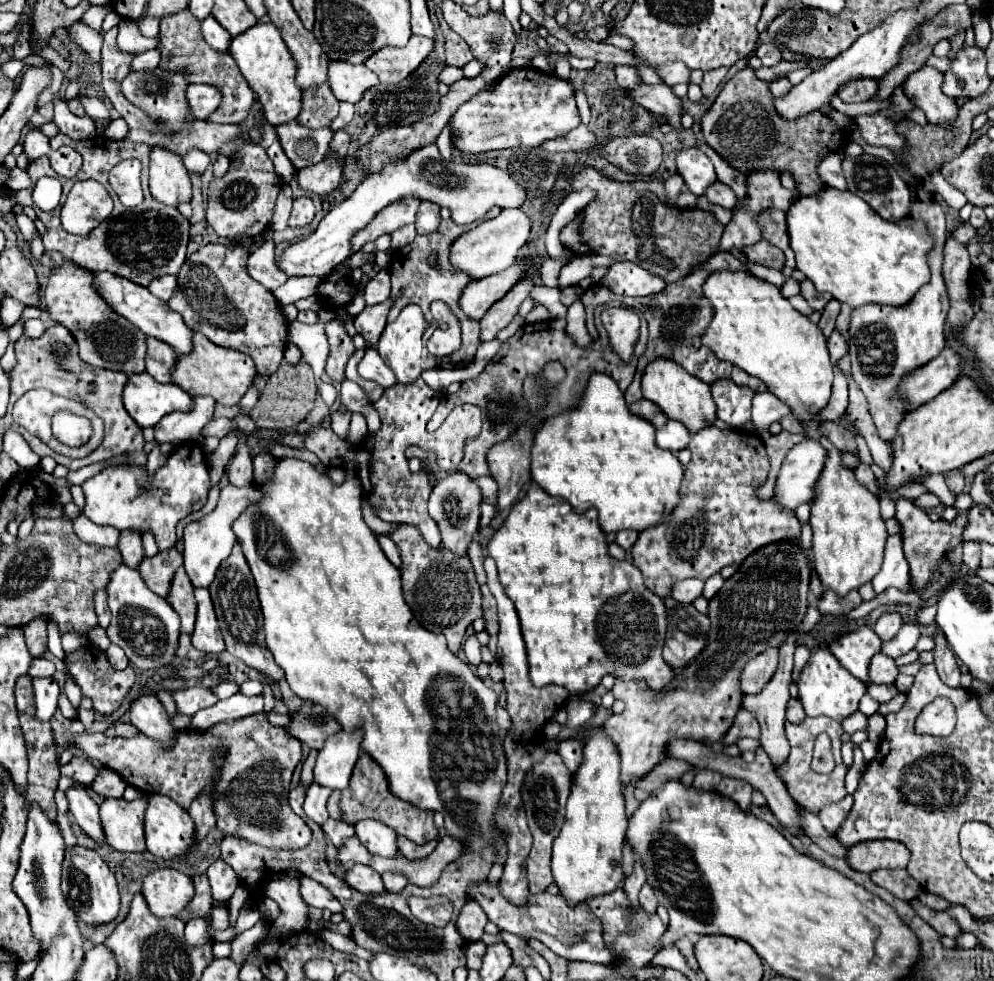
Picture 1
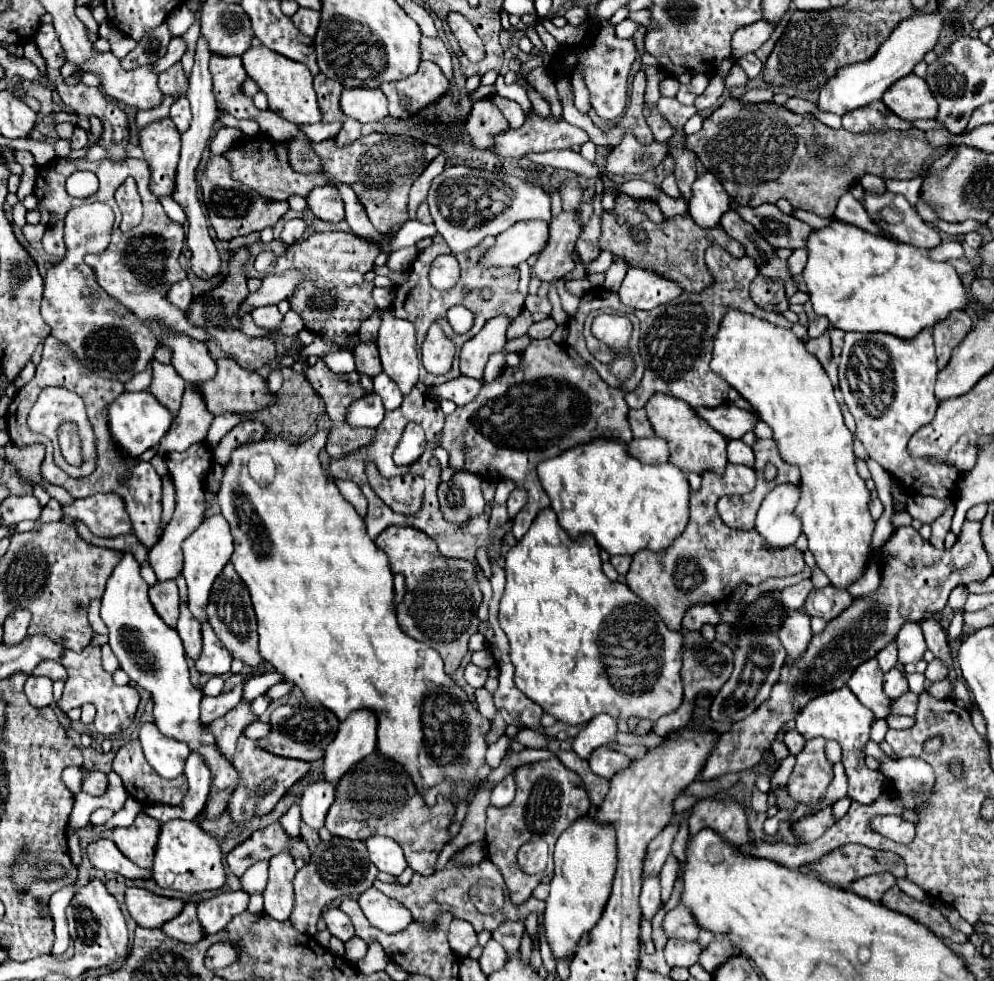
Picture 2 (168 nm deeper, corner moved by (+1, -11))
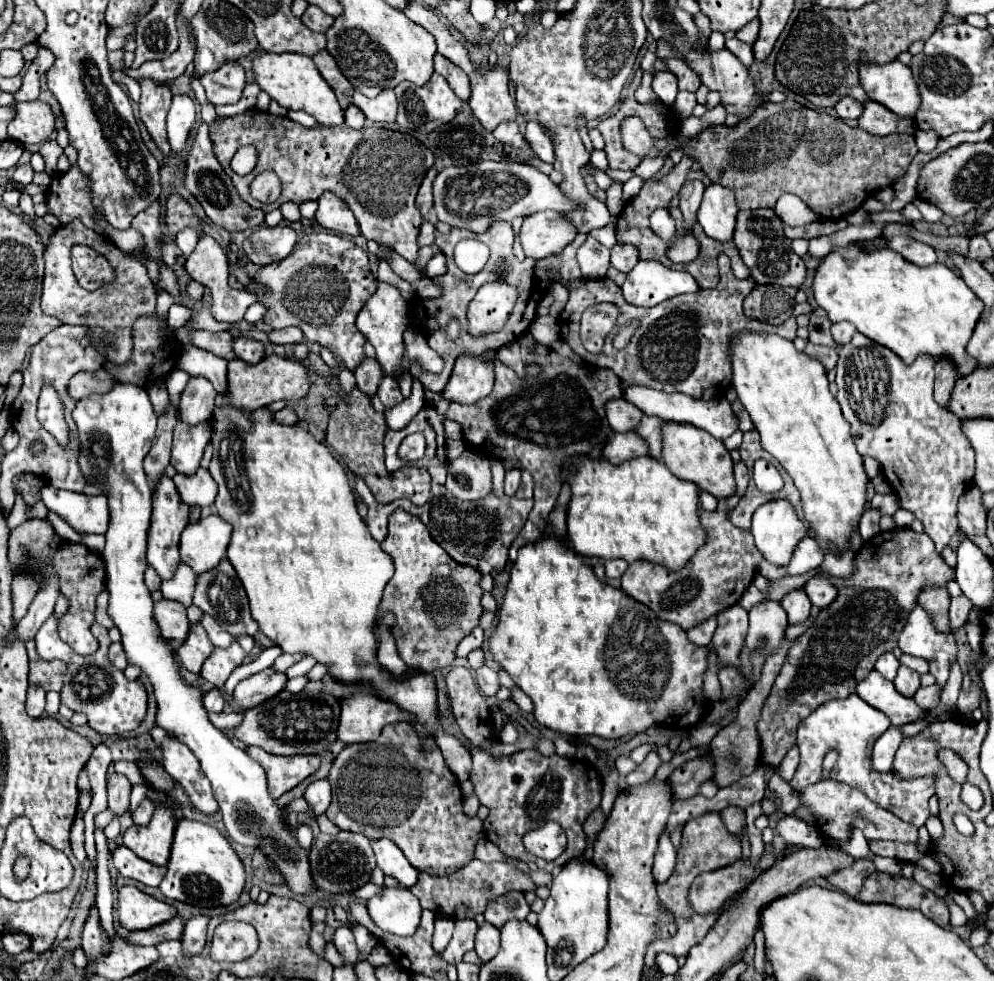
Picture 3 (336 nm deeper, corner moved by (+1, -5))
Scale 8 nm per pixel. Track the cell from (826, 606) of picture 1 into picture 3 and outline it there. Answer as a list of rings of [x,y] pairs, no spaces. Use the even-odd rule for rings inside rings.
[[[812,577],[812,579],[804,585],[804,591],[806,591],[806,595],[810,597],[812,605],[816,605],[816,607],[820,607],[820,609],[828,607],[828,605],[834,601],[834,597],[838,595],[838,589],[836,589],[828,579],[824,579],[824,577]]]

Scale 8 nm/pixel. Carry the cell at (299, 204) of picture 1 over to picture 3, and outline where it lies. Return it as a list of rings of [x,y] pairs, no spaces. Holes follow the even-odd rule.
[[[288,225],[258,227],[244,243],[246,257],[256,265],[278,263],[286,259],[296,245],[296,233]]]

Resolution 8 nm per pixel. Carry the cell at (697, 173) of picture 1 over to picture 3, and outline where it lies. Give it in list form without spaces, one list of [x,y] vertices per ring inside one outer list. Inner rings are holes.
[[[716,183],[708,185],[698,211],[698,223],[704,229],[704,233],[720,243],[732,241],[736,215],[738,207],[734,201],[734,193]]]

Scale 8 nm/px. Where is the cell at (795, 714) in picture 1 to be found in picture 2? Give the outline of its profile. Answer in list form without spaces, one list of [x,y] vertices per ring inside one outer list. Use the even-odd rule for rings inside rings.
[[[788,731],[788,733],[784,735],[784,743],[786,743],[786,747],[790,749],[790,753],[796,755],[796,753],[800,753],[800,749],[804,747],[806,739],[804,739],[798,731]]]

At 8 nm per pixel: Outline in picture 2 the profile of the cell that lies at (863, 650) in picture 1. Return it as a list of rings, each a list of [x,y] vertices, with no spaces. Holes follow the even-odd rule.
[[[876,659],[858,665],[858,669],[854,669],[854,673],[850,675],[848,687],[876,717],[886,719],[890,715],[890,699],[882,691],[882,671],[878,669]]]

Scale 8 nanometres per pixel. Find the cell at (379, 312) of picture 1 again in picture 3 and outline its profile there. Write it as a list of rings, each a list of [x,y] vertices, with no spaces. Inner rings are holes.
[[[364,359],[362,365],[354,371],[356,385],[366,397],[374,397],[378,383],[382,381],[382,369],[376,359]]]

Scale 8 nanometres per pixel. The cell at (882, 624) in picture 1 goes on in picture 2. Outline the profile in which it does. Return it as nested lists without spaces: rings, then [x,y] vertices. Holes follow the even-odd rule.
[[[892,641],[890,645],[886,645],[886,647],[876,655],[876,659],[878,659],[878,663],[880,663],[880,669],[882,669],[882,671],[890,671],[890,669],[896,665],[896,661],[898,661],[894,641]]]

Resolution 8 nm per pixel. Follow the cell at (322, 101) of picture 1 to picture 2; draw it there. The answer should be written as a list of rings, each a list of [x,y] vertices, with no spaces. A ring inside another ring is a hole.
[[[320,73],[318,77],[314,77],[314,91],[318,97],[318,105],[322,109],[322,123],[328,123],[328,121],[334,123],[344,117],[338,105],[340,91],[342,91],[342,85],[338,81],[332,81],[324,73]]]

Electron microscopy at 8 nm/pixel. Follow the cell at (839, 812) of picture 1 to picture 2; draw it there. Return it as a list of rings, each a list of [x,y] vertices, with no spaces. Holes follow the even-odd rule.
[[[826,807],[826,809],[818,811],[818,813],[810,815],[810,817],[800,819],[800,821],[796,823],[794,831],[802,837],[802,841],[810,843],[810,841],[822,837],[822,833],[826,833],[826,829],[830,829],[830,825],[834,825],[834,823],[836,823],[836,819],[834,819],[834,815],[832,815],[832,809]]]

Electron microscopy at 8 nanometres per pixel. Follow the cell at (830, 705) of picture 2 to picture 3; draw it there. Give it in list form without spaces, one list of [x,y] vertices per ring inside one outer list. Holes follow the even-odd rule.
[[[850,695],[848,699],[832,699],[820,705],[814,715],[806,717],[798,727],[798,749],[800,749],[800,765],[796,769],[790,785],[794,789],[802,789],[810,783],[822,781],[822,761],[824,755],[832,749],[838,751],[838,759],[828,779],[846,783],[850,787],[858,787],[864,791],[874,803],[892,811],[898,819],[922,827],[928,819],[928,801],[935,794],[935,781],[931,777],[916,778],[912,781],[896,779],[892,773],[880,773],[872,767],[872,747],[876,739],[888,731],[890,719],[882,715],[878,709],[868,707],[858,695]]]

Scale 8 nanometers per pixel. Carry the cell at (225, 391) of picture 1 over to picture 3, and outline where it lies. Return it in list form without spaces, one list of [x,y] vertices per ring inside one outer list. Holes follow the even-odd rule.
[[[270,355],[262,359],[258,365],[250,365],[242,359],[234,359],[228,363],[228,395],[218,395],[216,405],[228,403],[238,409],[248,409],[254,411],[258,407],[268,407],[274,401],[286,399],[302,399],[308,395],[310,389],[310,371],[302,361],[290,359],[290,357],[280,357],[280,355]]]

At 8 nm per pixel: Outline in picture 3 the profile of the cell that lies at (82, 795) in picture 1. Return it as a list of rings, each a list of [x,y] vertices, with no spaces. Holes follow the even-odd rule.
[[[118,847],[112,853],[112,861],[114,861],[114,867],[118,869],[118,873],[122,877],[136,879],[136,881],[140,881],[140,883],[144,883],[148,887],[158,887],[160,881],[166,875],[166,867],[158,867],[154,863],[148,863],[148,861],[140,859],[128,847]]]

